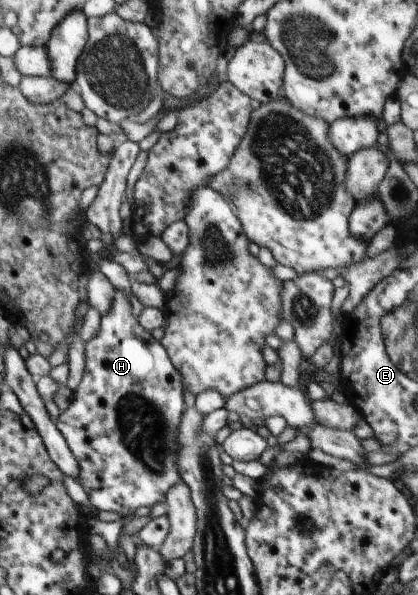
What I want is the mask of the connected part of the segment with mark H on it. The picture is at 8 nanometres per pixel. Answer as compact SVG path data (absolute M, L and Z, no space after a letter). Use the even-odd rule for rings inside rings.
M115 290L111 311L101 316L99 331L85 343L83 379L74 391L71 403L60 412L55 423L79 463L77 481L87 493L89 503L97 511L116 512L123 520L134 516L140 507L166 503L167 490L182 480L177 471L177 433L186 409L179 371L161 342L139 325L129 298L123 291Z

